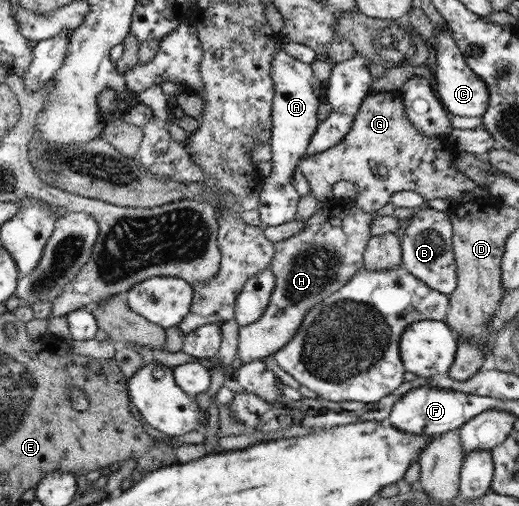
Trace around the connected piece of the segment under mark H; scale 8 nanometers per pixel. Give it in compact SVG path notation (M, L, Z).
M331 197L320 201L319 209L309 219L305 220L303 231L297 235L274 244L274 257L270 262L276 285L271 295L268 307L260 319L245 326L239 326L238 357L241 363L247 364L255 360L264 360L290 344L297 336L305 315L320 304L321 301L338 291L351 280L355 273L364 265L364 253L371 239L371 222L376 213L363 213L354 199L337 199Z

